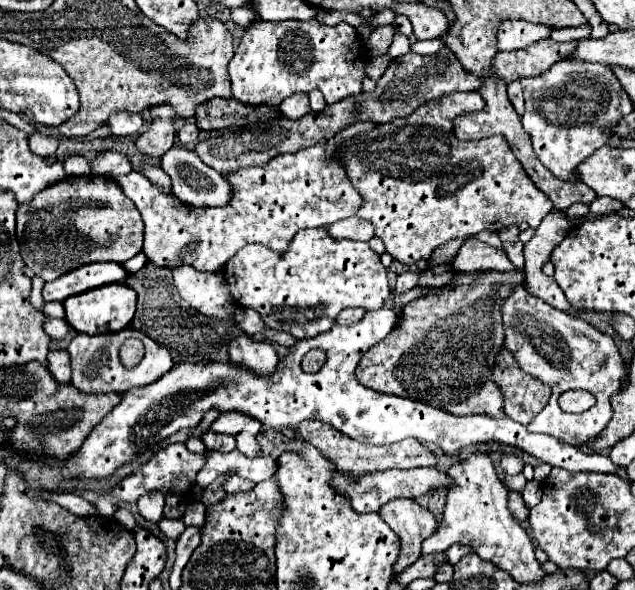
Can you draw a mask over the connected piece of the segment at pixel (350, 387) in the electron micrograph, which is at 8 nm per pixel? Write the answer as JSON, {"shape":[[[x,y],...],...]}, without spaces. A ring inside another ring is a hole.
{"shape":[[[377,309],[377,311],[367,311],[363,315],[363,319],[355,325],[343,327],[343,325],[335,325],[331,331],[321,333],[313,339],[303,339],[297,341],[295,347],[289,349],[289,353],[279,361],[277,371],[273,377],[269,379],[261,379],[261,377],[253,377],[249,371],[243,371],[231,363],[213,363],[213,365],[191,365],[191,363],[181,363],[175,365],[167,375],[163,375],[163,379],[159,379],[159,383],[153,383],[151,387],[135,387],[131,391],[121,393],[121,403],[109,411],[103,421],[89,433],[89,437],[83,441],[83,445],[65,461],[63,465],[63,479],[81,479],[81,481],[101,481],[101,479],[109,479],[119,467],[123,467],[125,463],[131,463],[145,447],[151,447],[151,443],[159,443],[163,439],[167,439],[169,435],[177,433],[179,429],[189,429],[195,427],[203,413],[211,407],[219,407],[221,411],[241,411],[245,415],[251,415],[255,419],[259,419],[265,427],[297,427],[301,421],[305,419],[317,419],[323,423],[329,423],[331,427],[335,427],[337,431],[345,433],[351,439],[357,439],[361,443],[369,443],[369,445],[389,445],[389,443],[397,443],[403,439],[417,439],[423,445],[437,445],[443,455],[451,457],[451,459],[459,459],[461,449],[471,447],[471,445],[481,445],[481,443],[501,443],[501,445],[509,445],[509,447],[517,447],[533,457],[537,457],[541,463],[549,463],[553,467],[561,467],[567,469],[571,473],[579,473],[579,471],[595,471],[595,473],[611,473],[617,475],[619,473],[619,465],[615,465],[607,455],[603,453],[589,453],[581,447],[571,447],[569,443],[563,443],[559,439],[553,439],[549,435],[543,433],[529,433],[521,423],[515,423],[507,417],[503,419],[495,419],[489,415],[453,415],[453,413],[443,413],[441,409],[429,407],[425,403],[419,401],[411,401],[411,399],[403,399],[403,397],[393,397],[393,395],[383,395],[377,393],[373,389],[363,387],[357,379],[355,379],[355,367],[359,363],[359,359],[375,345],[379,343],[395,325],[395,311],[393,309]],[[311,349],[321,349],[325,351],[325,365],[317,371],[317,373],[305,373],[301,369],[301,359],[307,351]]]}

